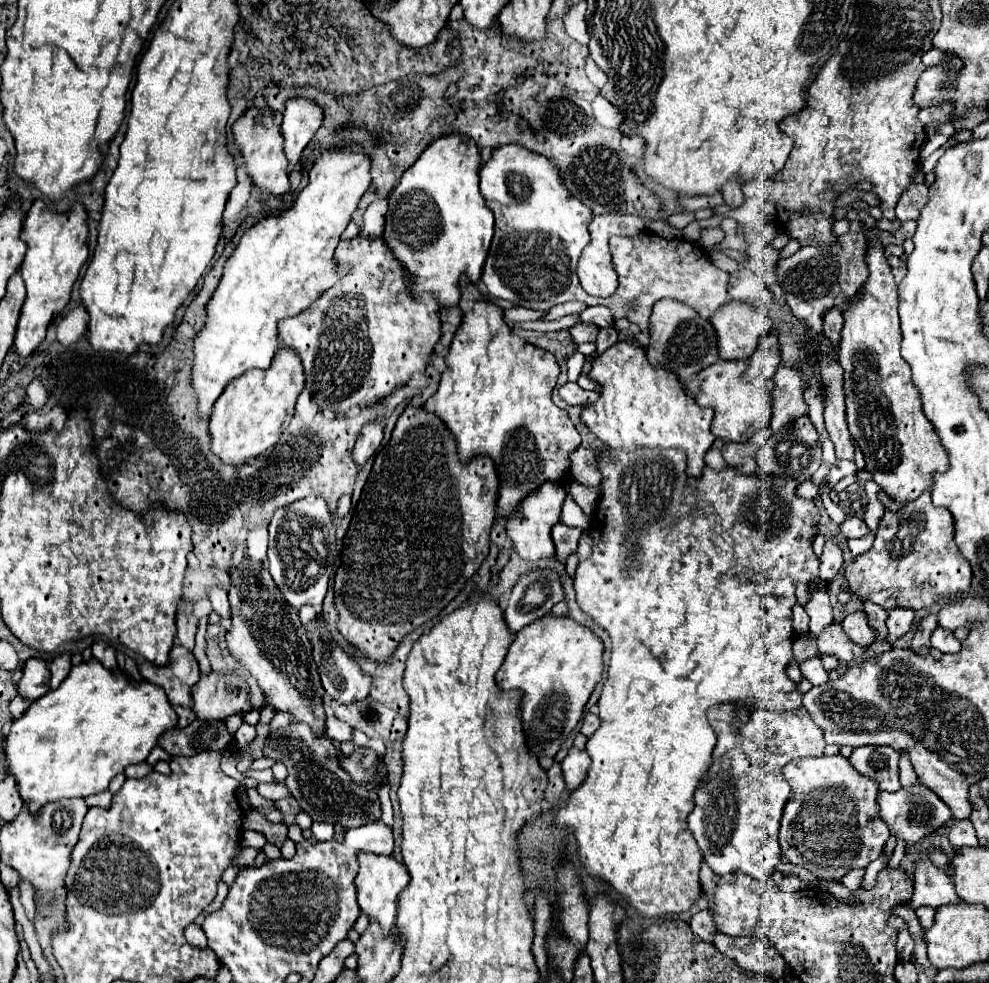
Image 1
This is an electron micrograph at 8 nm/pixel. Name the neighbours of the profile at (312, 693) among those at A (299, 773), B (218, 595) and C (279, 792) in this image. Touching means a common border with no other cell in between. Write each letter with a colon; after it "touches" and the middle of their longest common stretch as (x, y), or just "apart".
A: touches (309, 726)
B: touches (229, 606)
C: apart

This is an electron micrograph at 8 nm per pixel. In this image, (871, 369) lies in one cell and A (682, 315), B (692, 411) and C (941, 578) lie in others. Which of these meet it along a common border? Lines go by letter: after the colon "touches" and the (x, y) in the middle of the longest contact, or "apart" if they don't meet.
A: apart
B: apart
C: touches (915, 500)

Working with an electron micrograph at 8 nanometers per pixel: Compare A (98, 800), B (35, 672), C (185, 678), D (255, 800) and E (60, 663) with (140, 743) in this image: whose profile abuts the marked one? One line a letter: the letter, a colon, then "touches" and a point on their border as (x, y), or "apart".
A: touches (95, 794)
B: touches (40, 696)
C: touches (163, 690)
D: apart
E: touches (62, 680)

